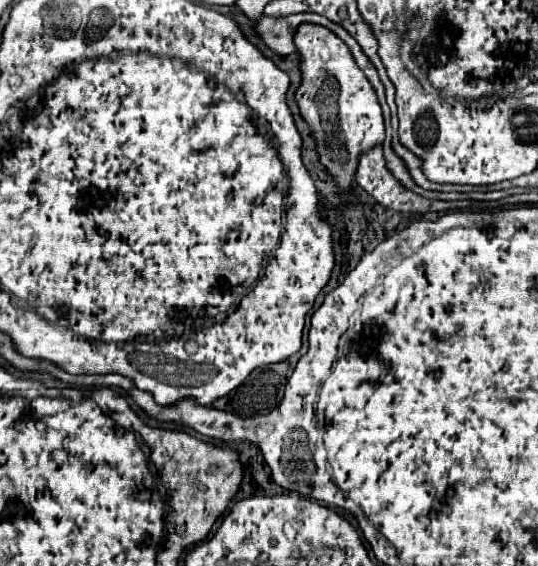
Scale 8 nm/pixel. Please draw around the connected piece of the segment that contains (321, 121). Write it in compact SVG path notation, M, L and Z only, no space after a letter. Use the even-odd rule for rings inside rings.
M302 24L294 36L294 44L302 56L302 84L296 90L296 102L300 106L302 118L314 132L322 164L344 190L344 198L350 200L350 184L354 180L358 156L370 150L374 144L382 144L384 140L384 120L378 98L368 84L364 72L356 68L348 46L340 42L340 38L328 28L316 24ZM320 90L322 96L318 108L316 96Z

